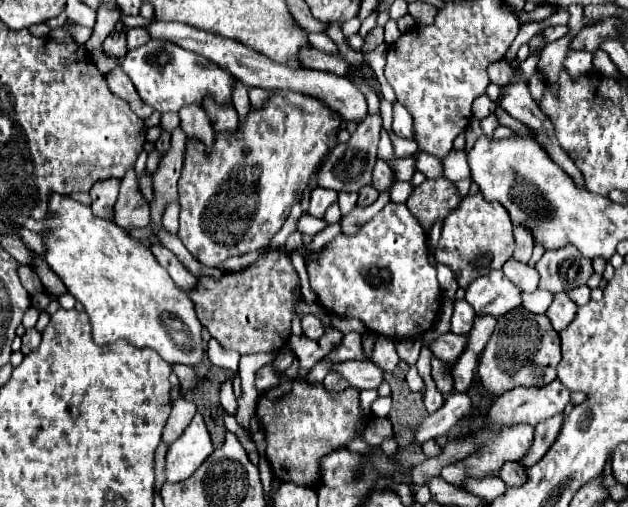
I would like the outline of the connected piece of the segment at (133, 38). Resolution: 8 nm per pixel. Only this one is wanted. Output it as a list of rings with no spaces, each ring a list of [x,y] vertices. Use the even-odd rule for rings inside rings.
[[[127,29],[127,49],[135,49],[135,47],[141,47],[149,41],[151,37],[147,37],[147,31],[145,29]]]

